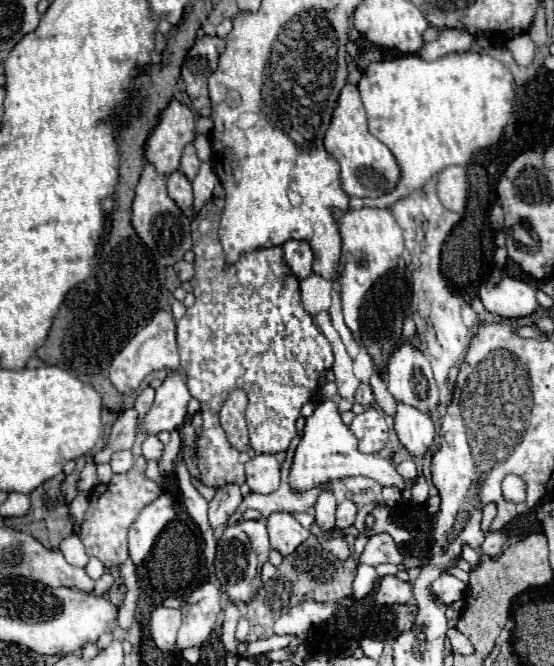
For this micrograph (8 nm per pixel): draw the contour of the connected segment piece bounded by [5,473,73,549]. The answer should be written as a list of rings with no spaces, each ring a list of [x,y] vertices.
[[[57,475],[45,481],[41,487],[29,493],[31,509],[23,517],[7,517],[5,523],[17,531],[25,531],[39,539],[45,547],[57,549],[63,539],[73,535],[73,525],[69,521],[69,505],[63,501],[61,483],[65,475]]]

